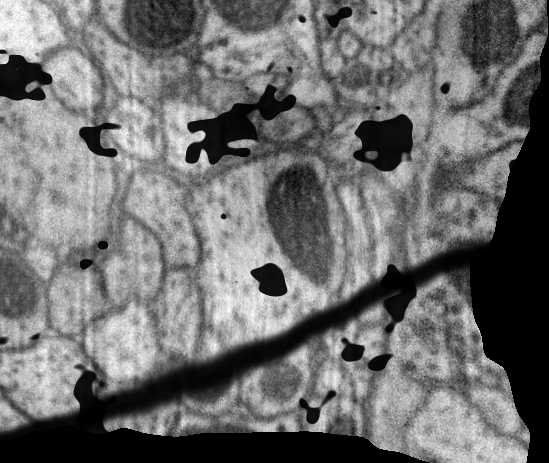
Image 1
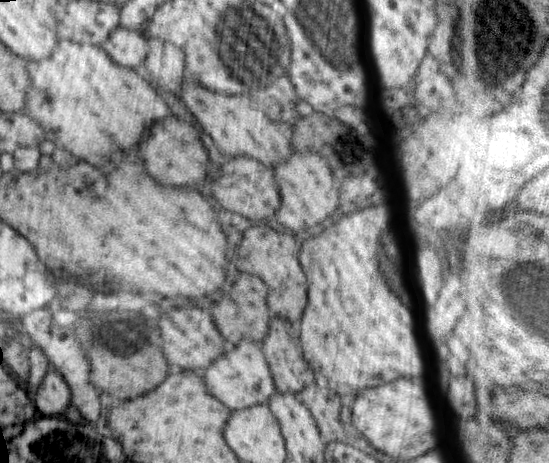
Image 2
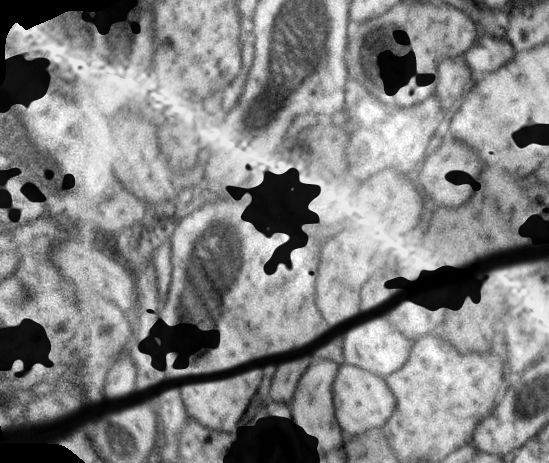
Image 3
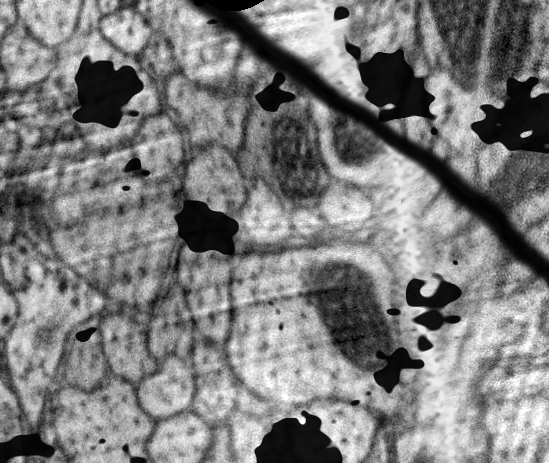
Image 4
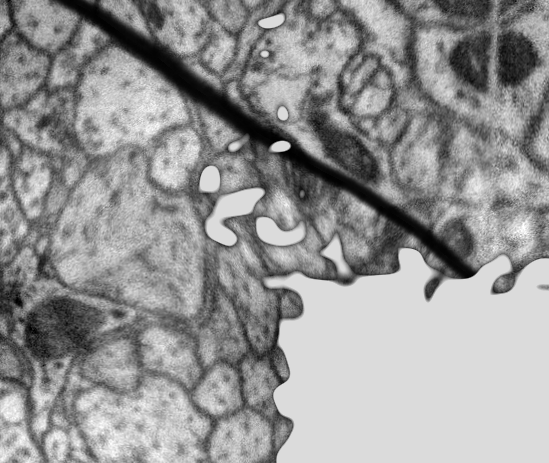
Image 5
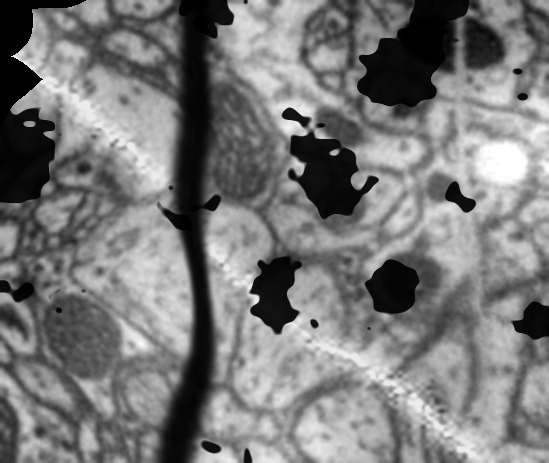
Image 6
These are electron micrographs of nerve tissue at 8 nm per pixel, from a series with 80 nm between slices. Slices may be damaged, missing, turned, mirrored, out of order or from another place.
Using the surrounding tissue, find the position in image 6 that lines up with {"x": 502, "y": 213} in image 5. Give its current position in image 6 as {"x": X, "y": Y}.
{"x": 480, "y": 153}

